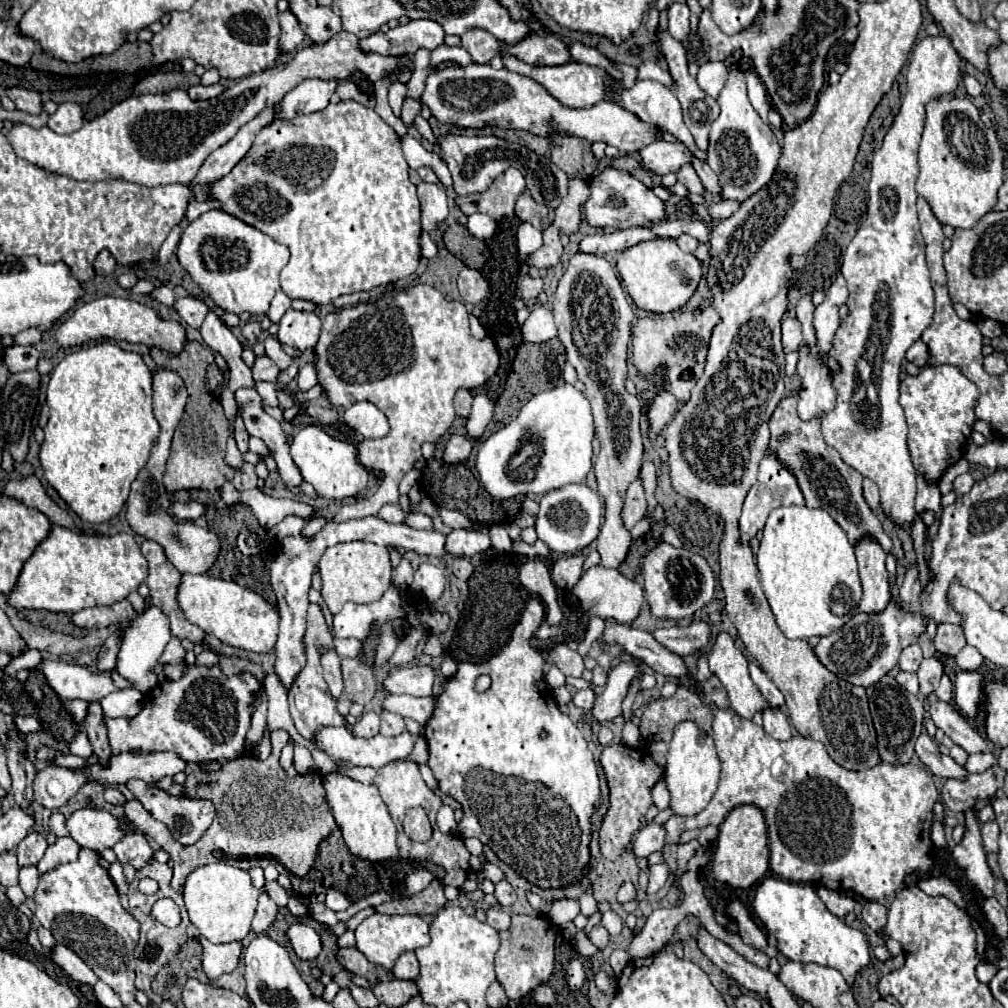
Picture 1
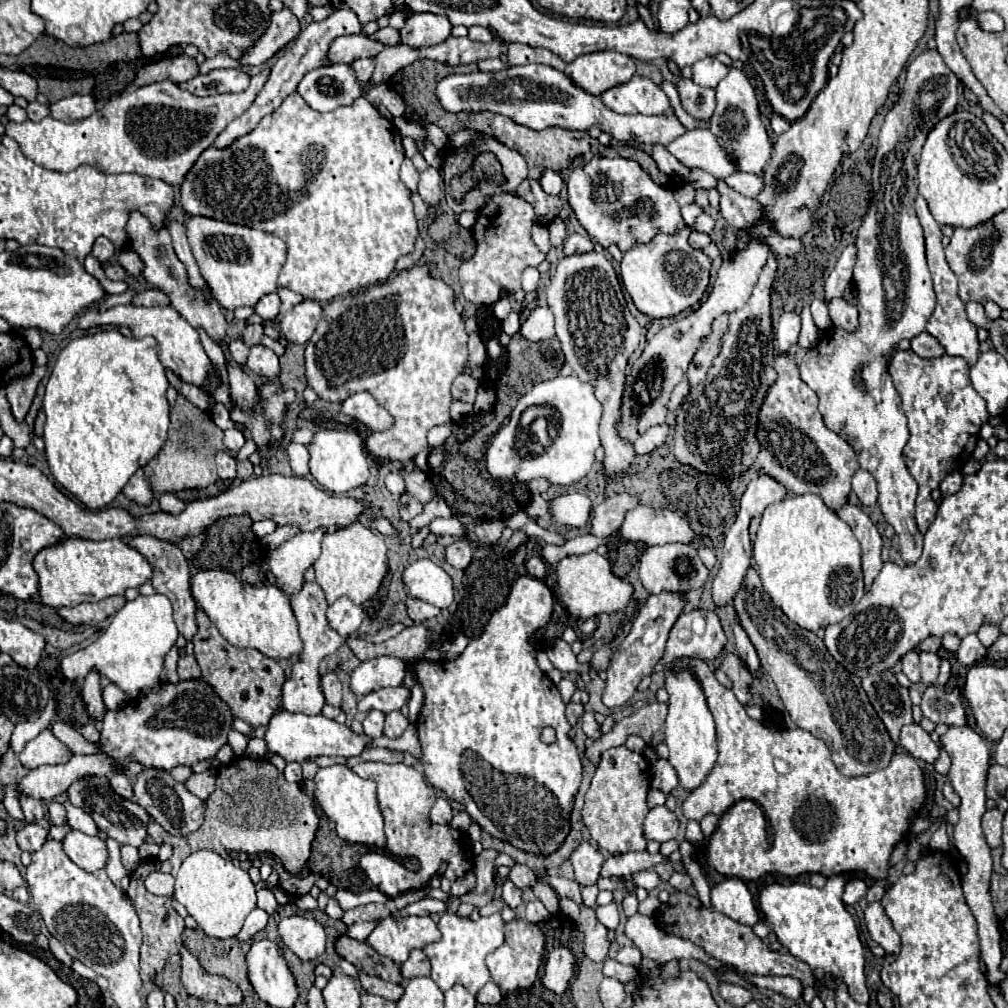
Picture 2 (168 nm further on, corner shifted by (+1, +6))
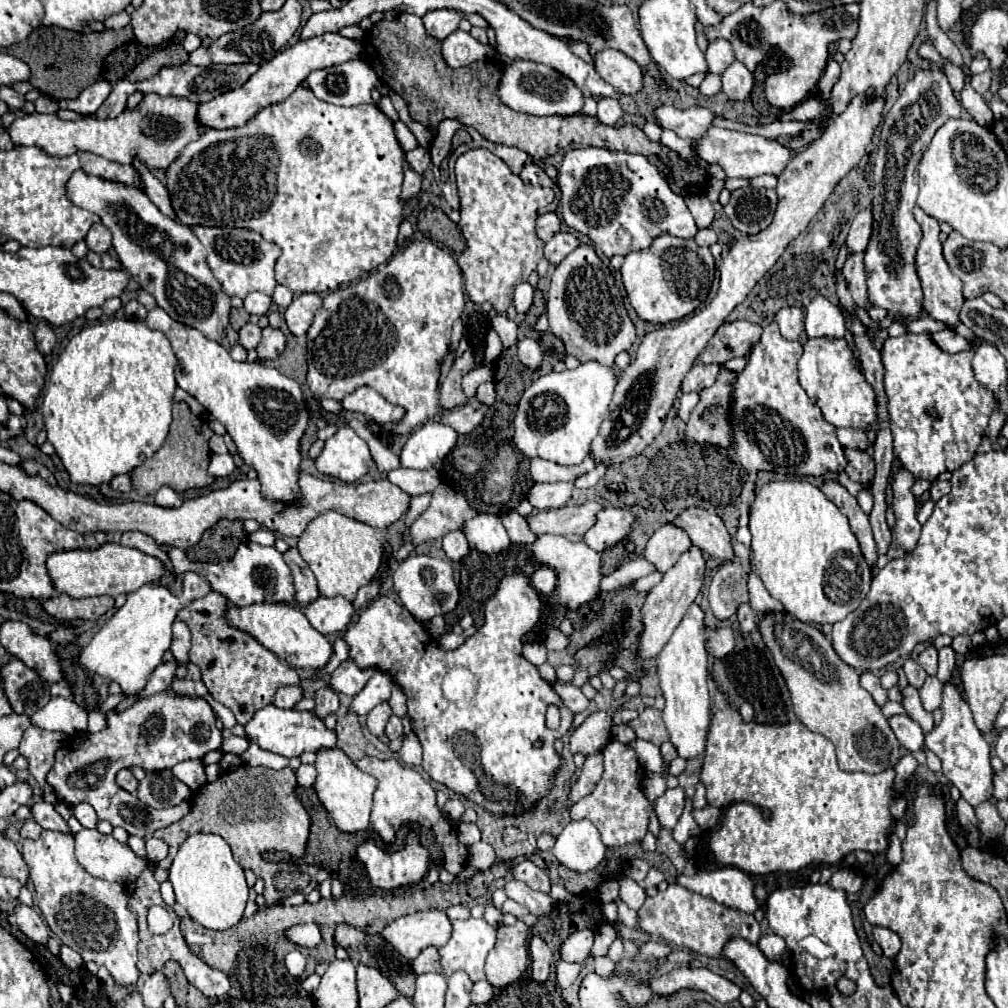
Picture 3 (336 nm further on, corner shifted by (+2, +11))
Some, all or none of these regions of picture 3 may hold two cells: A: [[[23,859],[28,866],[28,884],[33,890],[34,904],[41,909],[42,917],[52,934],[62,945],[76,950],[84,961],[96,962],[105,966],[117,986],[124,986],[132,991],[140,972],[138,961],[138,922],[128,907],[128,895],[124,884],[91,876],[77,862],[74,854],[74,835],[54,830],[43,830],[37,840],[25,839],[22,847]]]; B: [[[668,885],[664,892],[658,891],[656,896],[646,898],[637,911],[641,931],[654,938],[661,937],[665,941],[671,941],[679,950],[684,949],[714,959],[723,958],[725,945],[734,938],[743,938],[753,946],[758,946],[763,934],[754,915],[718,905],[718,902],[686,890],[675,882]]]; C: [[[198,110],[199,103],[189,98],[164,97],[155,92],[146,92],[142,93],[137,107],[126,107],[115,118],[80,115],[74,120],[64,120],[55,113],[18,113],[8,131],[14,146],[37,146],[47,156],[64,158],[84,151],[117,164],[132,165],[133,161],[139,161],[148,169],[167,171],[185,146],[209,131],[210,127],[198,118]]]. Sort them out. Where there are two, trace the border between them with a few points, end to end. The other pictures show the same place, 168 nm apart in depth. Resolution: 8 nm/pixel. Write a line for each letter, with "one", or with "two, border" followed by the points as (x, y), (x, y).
A: one
B: one
C: one

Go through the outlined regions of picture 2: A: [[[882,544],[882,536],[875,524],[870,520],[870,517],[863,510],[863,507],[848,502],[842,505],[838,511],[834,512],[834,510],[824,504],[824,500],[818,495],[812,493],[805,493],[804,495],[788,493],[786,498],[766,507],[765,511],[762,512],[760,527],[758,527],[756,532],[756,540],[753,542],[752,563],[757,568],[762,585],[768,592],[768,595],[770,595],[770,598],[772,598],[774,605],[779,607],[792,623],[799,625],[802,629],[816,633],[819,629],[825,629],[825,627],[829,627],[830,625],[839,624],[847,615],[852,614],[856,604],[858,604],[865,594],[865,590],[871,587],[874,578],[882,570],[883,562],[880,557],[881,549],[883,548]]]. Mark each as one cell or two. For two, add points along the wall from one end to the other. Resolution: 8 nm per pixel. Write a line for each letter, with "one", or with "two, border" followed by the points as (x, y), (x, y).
A: two, border (835, 511), (848, 525), (860, 545), (860, 565), (865, 589)

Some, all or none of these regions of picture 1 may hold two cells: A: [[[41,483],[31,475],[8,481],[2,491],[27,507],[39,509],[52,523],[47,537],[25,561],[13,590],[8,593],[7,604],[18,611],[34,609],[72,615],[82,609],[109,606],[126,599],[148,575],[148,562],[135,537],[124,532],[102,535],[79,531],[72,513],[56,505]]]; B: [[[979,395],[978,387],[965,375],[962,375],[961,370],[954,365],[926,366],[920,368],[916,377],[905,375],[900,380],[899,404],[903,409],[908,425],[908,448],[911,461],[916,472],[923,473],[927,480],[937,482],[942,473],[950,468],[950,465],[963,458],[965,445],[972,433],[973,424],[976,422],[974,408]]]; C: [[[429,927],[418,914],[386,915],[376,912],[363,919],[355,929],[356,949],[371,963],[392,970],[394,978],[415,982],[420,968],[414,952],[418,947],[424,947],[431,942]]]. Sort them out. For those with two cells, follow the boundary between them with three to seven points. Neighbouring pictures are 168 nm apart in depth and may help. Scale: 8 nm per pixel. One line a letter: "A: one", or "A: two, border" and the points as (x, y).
A: two, border (52, 524), (55, 522), (68, 528), (76, 529)
B: one
C: two, border (414, 951), (406, 950), (394, 962), (392, 969)

